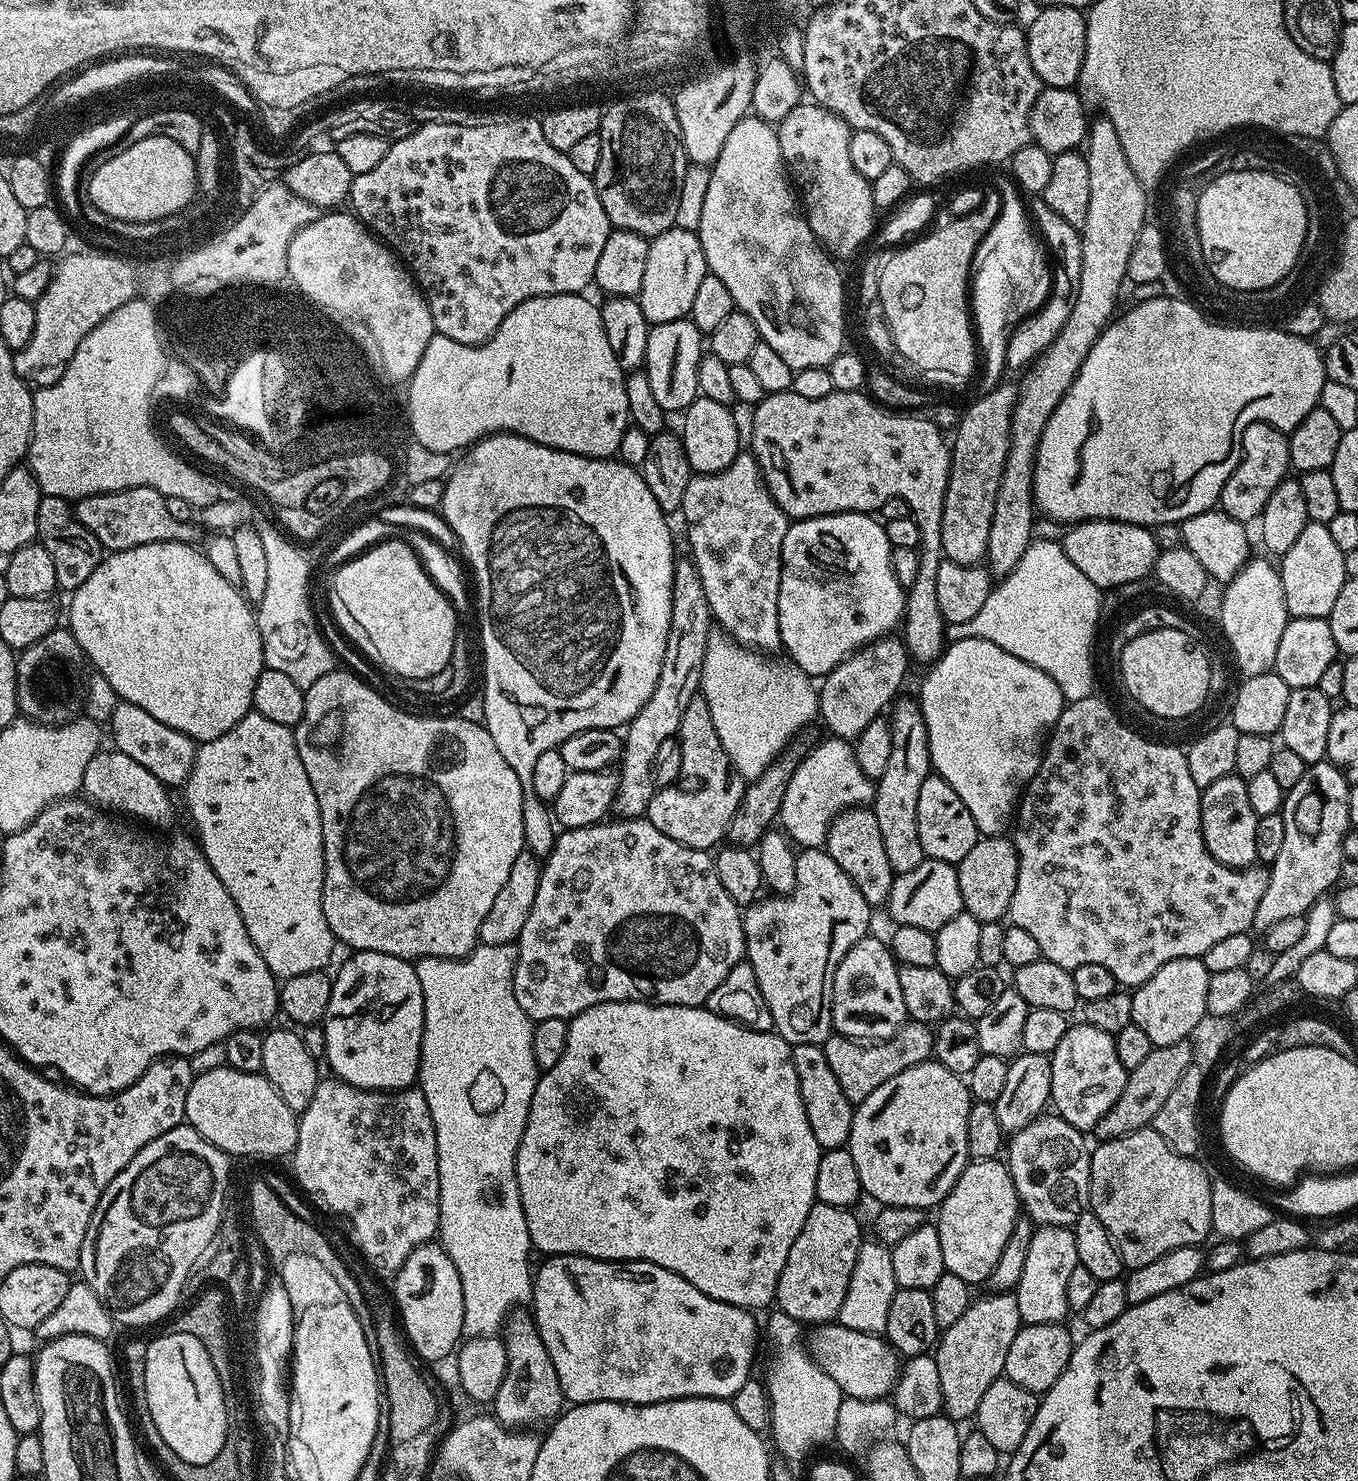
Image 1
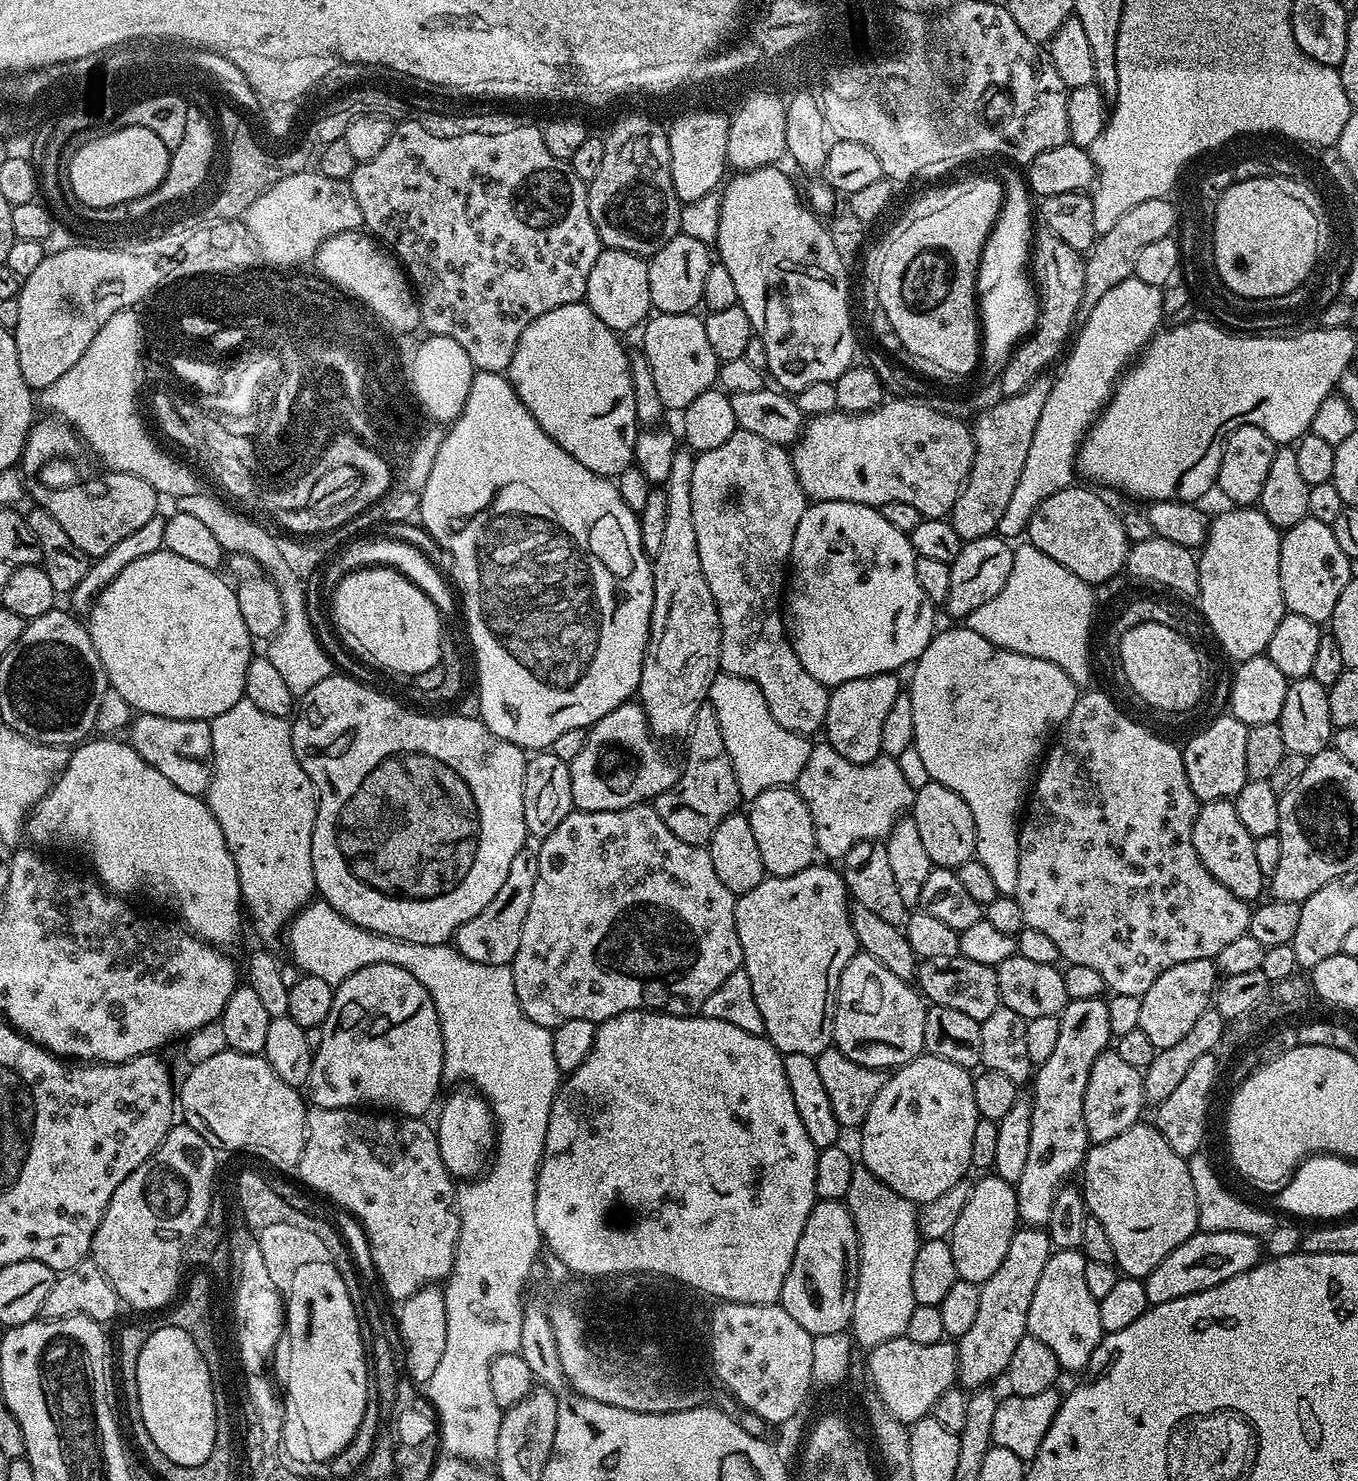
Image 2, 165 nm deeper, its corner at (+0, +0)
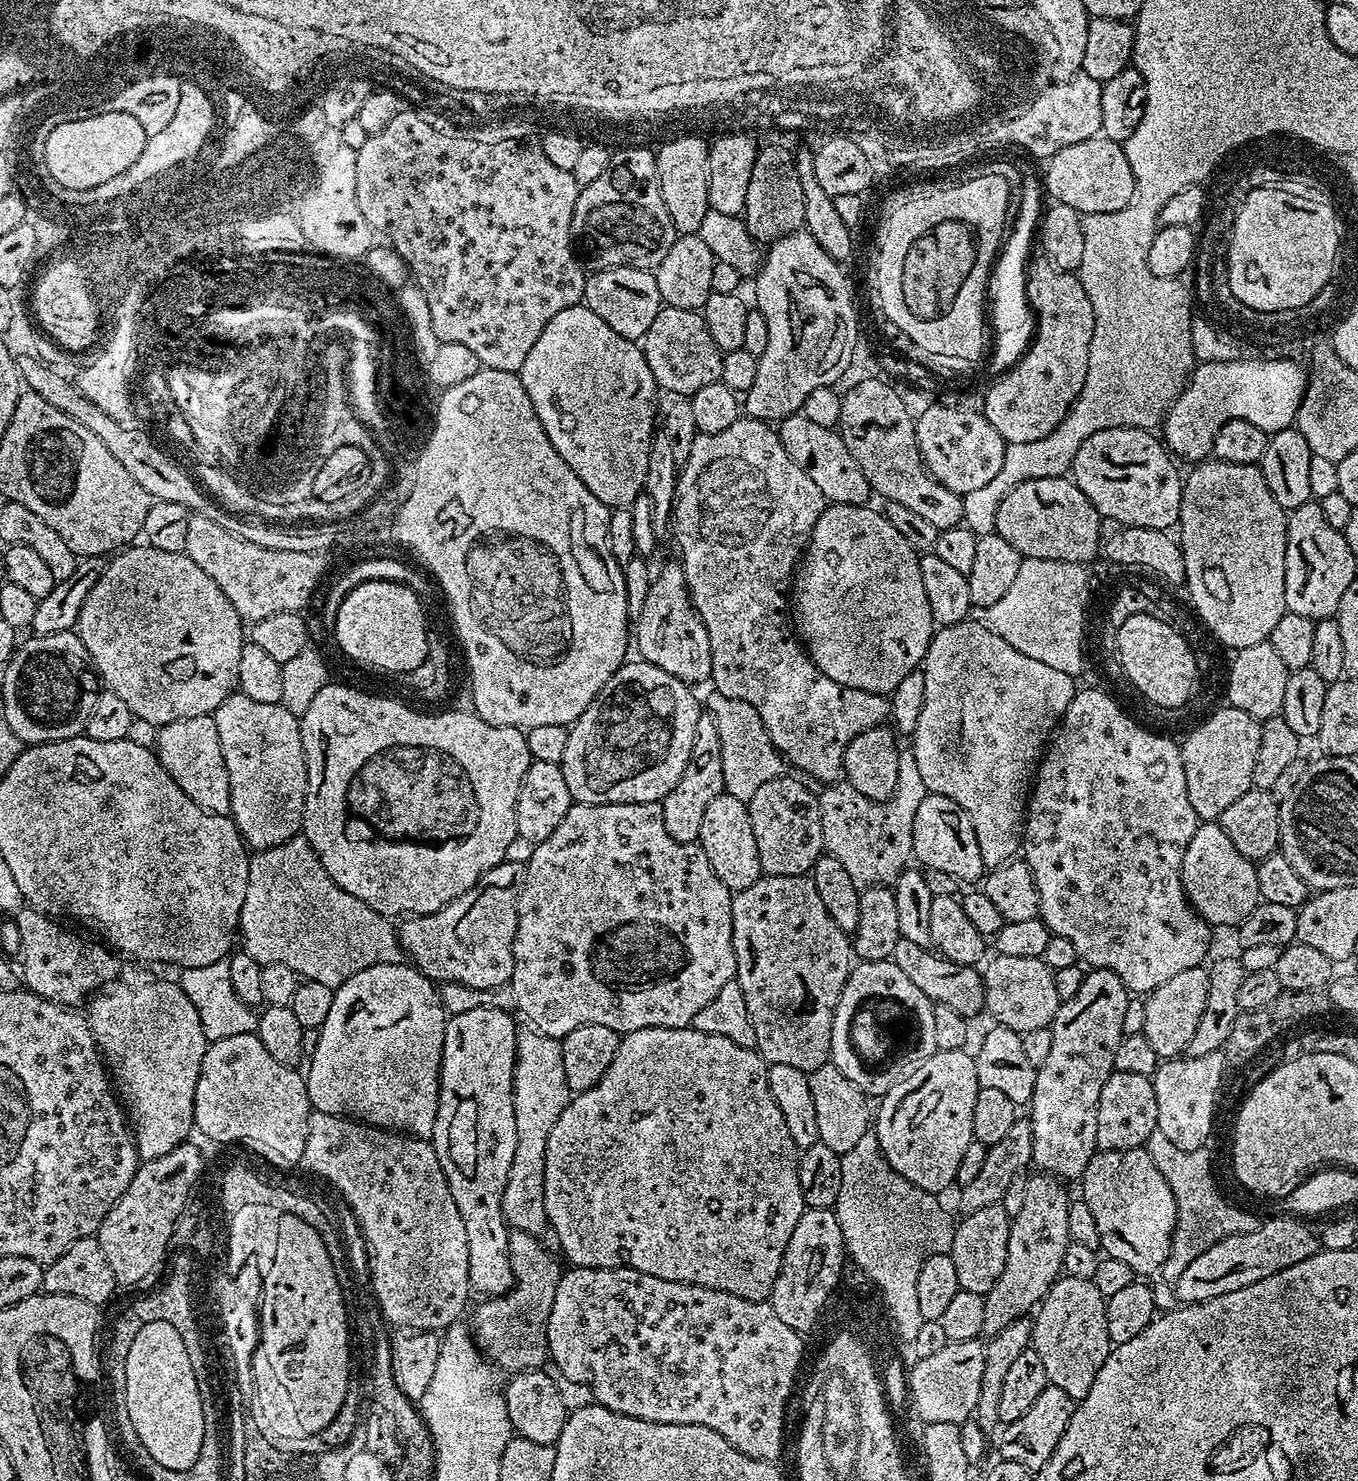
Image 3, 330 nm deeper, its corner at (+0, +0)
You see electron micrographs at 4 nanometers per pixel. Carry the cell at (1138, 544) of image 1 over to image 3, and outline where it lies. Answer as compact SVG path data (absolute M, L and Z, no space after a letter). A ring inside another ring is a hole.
M1067 475L1051 476L1050 478L1034 478L1014 486L1002 498L996 515L995 535L1006 538L1014 550L1020 552L1024 558L1042 558L1043 560L1061 560L1062 562L1074 562L1087 565L1097 559L1102 548L1102 517L1086 494L1077 487L1076 481Z

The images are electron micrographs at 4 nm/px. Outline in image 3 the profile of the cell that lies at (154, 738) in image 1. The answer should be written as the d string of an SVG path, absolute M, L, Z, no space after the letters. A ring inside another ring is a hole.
M215 715L178 718L178 722L159 725L154 743L160 764L178 782L178 786L199 808L219 816L228 816L230 802L230 774L226 774L226 758L222 758L220 725Z

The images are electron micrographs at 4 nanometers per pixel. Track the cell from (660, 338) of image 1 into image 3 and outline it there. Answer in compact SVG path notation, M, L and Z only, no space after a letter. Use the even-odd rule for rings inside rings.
M661 307L654 322L650 322L650 330L646 330L642 347L657 389L674 390L674 394L692 397L702 386L717 383L722 374L721 350L714 346L714 338L710 338L710 330L706 330L706 322L699 311Z

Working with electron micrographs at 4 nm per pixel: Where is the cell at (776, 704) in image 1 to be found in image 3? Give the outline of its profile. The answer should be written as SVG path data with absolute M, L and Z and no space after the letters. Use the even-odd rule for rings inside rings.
M712 690L709 691L708 696L708 704L706 700L706 708L707 711L711 712L712 717L714 718L714 722L718 726L718 742L722 744L722 774L724 775L724 791L731 794L734 798L738 798L739 800L743 800L747 802L750 798L754 796L755 791L759 789L765 782L770 782L774 778L778 778L779 776L785 775L786 772L786 761L783 756L780 755L780 751L776 749L774 745L772 745L772 739L770 738L770 734L766 730L766 726L762 722L762 718L758 714L758 710L754 710L754 706L750 706L746 702L742 702L738 698L726 698L726 694L722 694L721 692Z

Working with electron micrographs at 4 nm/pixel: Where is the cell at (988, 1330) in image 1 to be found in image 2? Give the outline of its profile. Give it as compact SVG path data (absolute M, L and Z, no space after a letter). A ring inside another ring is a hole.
M1017 1227L1014 1238L1010 1238L1010 1250L1006 1250L1006 1258L1002 1258L1002 1266L998 1266L986 1283L980 1285L974 1324L958 1338L956 1344L956 1374L965 1389L991 1385L995 1376L1003 1377L1007 1373L1010 1354L1014 1354L1018 1342L1022 1342L1028 1330L1028 1311L1034 1286L1038 1286L1042 1266L1046 1266L1053 1251L1053 1244L1043 1227Z

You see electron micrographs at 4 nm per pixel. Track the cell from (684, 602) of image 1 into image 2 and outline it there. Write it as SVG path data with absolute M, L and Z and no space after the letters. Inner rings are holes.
M677 447L670 476L662 485L666 494L666 531L662 537L660 553L652 560L654 574L654 610L652 629L648 640L648 652L644 655L642 678L638 689L639 703L644 705L653 737L683 737L691 728L698 714L698 706L708 699L712 679L721 671L720 666L720 619L702 574L702 562L698 562L698 538L694 538L694 510L690 506L690 482L694 482L694 456L687 447Z

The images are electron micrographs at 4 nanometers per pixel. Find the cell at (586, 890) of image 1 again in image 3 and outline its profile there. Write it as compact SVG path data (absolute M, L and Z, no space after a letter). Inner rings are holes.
M573 803L566 816L558 822L558 828L548 838L531 849L532 857L526 860L524 885L520 891L516 913L518 926L514 934L514 974L510 981L512 996L520 1012L537 1032L563 1038L578 1026L597 1024L610 1026L610 1030L633 1032L642 1028L686 1028L702 1010L726 986L736 979L736 959L732 941L732 898L734 893L724 885L722 878L710 870L706 854L699 843L674 842L666 834L666 822L662 818L663 803L654 804L581 804Z

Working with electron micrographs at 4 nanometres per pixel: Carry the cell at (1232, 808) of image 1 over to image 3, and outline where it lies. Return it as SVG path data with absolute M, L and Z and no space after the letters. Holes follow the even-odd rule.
M1216 822L1197 823L1194 834L1190 838L1190 846L1186 846L1186 854L1182 858L1180 881L1189 904L1196 909L1203 920L1207 920L1212 926L1217 926L1216 924L1239 926L1256 909L1256 905L1261 903L1256 864L1242 854L1238 854L1238 846L1230 842L1226 830Z

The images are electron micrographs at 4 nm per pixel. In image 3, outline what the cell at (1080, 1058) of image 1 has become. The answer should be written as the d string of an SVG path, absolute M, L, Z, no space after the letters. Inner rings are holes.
M1113 1071L1110 1078L1106 1078L1106 1086L1102 1086L1102 1094L1098 1098L1098 1138L1096 1147L1101 1152L1121 1152L1131 1148L1145 1147L1148 1139L1157 1135L1158 1105L1155 1101L1155 1086L1149 1077L1142 1074L1126 1074Z

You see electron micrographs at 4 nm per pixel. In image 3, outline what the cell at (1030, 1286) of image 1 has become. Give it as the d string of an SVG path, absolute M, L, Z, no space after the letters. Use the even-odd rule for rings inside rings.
M1061 1275L1035 1309L1036 1321L1031 1321L1030 1346L1042 1360L1049 1384L1066 1390L1073 1402L1090 1394L1090 1386L1110 1351L1106 1334L1105 1297L1091 1279Z

